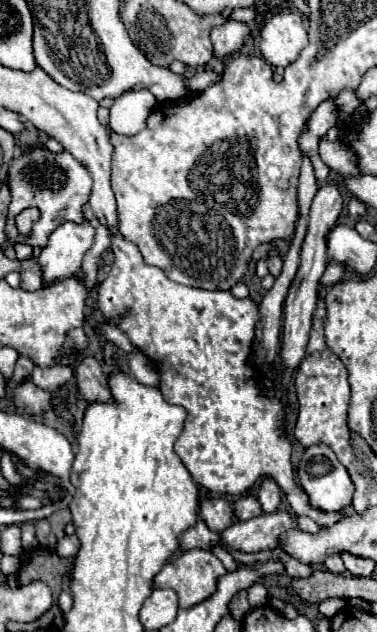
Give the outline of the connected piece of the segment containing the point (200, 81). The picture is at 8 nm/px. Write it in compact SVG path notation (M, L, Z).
M202 69L202 71L198 71L196 75L192 75L190 79L186 79L186 83L188 83L188 87L190 87L192 91L200 93L200 91L204 91L206 87L210 87L212 83L220 83L220 79L222 79L222 73Z

